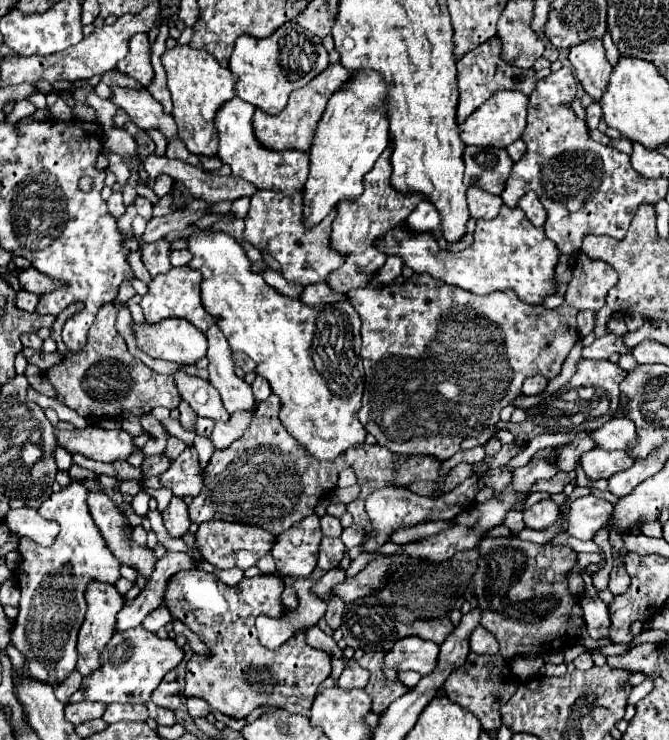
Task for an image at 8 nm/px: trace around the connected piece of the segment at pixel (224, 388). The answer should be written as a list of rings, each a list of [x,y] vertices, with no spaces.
[[[211,325],[207,329],[207,359],[209,359],[209,381],[219,391],[221,401],[229,413],[251,409],[255,405],[251,385],[245,383],[245,379],[239,379],[235,375],[235,363],[233,363],[233,351],[227,345],[227,339],[223,331],[217,325]]]

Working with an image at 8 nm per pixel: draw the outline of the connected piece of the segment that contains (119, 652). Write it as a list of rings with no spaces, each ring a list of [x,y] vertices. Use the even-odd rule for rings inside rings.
[[[133,627],[123,633],[115,633],[101,653],[101,667],[83,677],[81,691],[87,701],[101,703],[147,703],[151,691],[161,683],[163,675],[179,665],[183,649],[173,639],[159,639],[155,633]]]

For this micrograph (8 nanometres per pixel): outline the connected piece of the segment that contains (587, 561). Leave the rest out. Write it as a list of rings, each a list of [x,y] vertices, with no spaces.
[[[578,553],[577,562],[579,564],[579,573],[587,568],[590,564],[597,564],[601,561],[601,558],[598,553]]]

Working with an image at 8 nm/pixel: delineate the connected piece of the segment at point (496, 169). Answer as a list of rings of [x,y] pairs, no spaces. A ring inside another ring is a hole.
[[[465,147],[465,185],[475,185],[487,193],[501,195],[509,179],[513,159],[505,149]]]

